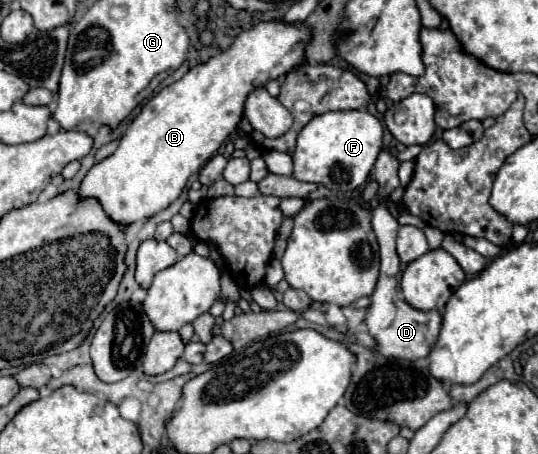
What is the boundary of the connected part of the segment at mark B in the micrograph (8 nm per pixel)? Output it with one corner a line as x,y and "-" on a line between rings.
280,21
258,23
250,31
240,33
234,39
234,45
212,57
208,63
202,63
190,69
180,81
164,87
158,95
154,95
140,111
140,115
130,123
126,133
122,135
118,149
96,163
78,187
78,199
96,199
104,207
106,215
124,227
130,227
136,221
148,219
160,211
164,211
170,203
174,203
186,181
192,173
200,171
202,165
218,151
218,147
234,133
240,123
244,111
244,99
248,91
254,87
266,85
270,79
282,79
288,71
298,67
304,61
304,51
300,51
300,43
308,39
308,31
304,31
304,23
296,23
296,27
284,27

